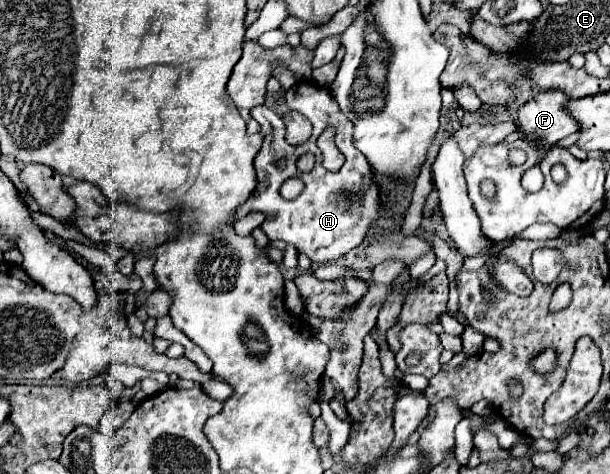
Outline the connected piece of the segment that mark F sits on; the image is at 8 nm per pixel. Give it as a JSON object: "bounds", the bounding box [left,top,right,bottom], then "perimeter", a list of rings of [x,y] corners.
{"bounds":[514,90,578,146],"perimeter":[[[558,90],[538,92],[532,100],[524,102],[514,114],[522,136],[534,144],[552,146],[574,134],[578,130],[578,122],[566,114],[566,102],[568,98]]]}

